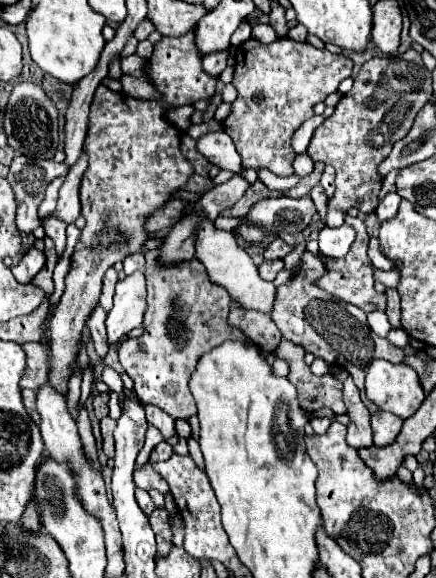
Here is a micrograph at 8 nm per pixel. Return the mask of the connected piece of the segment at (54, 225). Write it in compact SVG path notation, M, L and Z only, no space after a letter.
M49 215L49 217L43 221L43 227L45 227L47 237L53 239L55 249L57 249L57 255L61 257L63 251L65 251L65 229L67 229L67 225L65 225L63 221L59 221L55 215Z

